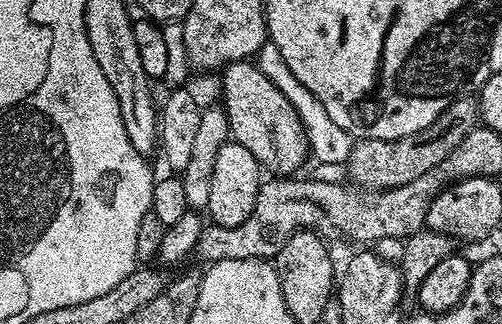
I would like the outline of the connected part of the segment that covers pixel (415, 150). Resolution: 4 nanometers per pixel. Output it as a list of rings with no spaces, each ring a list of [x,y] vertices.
[[[464,95],[453,100],[434,123],[420,132],[399,137],[396,141],[373,138],[355,141],[346,170],[352,176],[351,181],[367,191],[389,190],[410,184],[410,180],[418,180],[423,172],[428,172],[441,163],[479,122],[479,101],[475,97]]]

